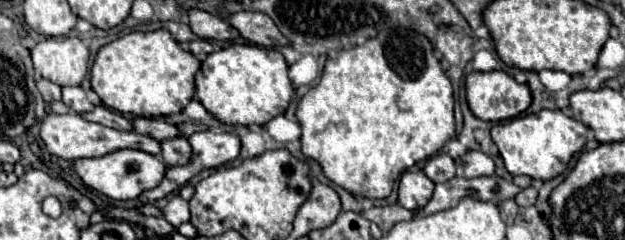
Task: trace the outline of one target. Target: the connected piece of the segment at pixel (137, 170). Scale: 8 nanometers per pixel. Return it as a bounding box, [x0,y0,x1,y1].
[74,150,166,200]

